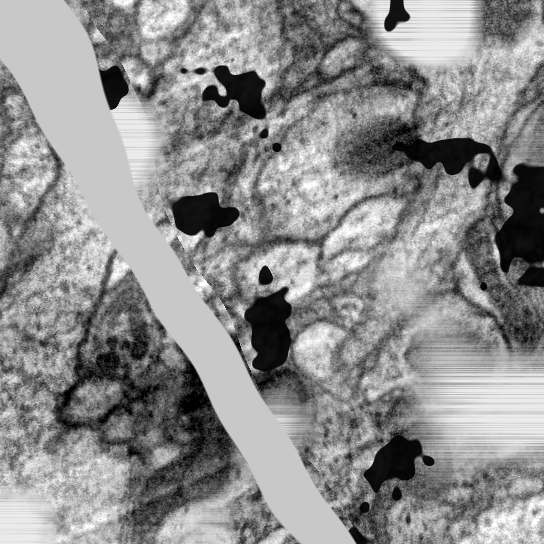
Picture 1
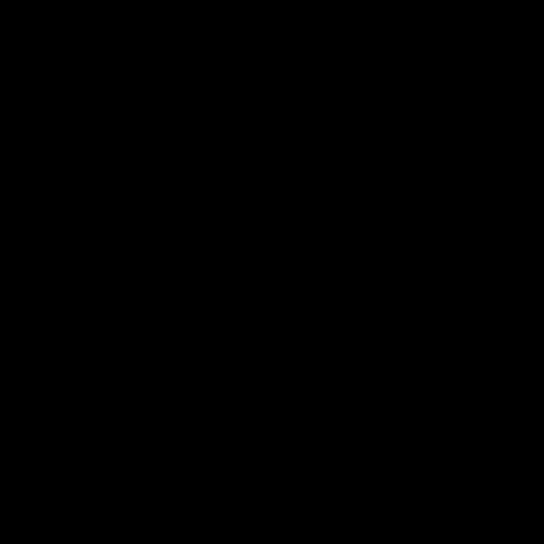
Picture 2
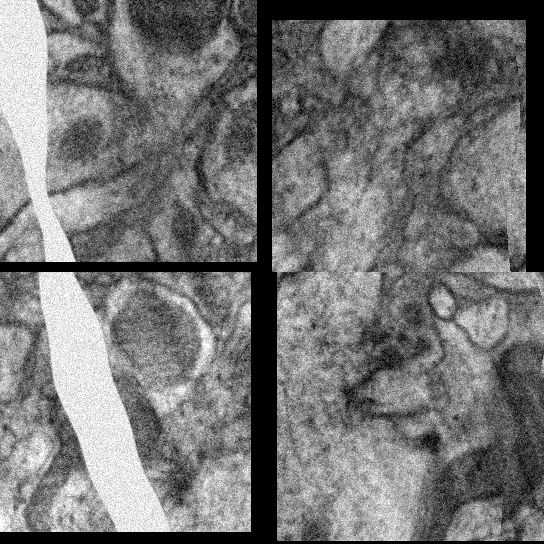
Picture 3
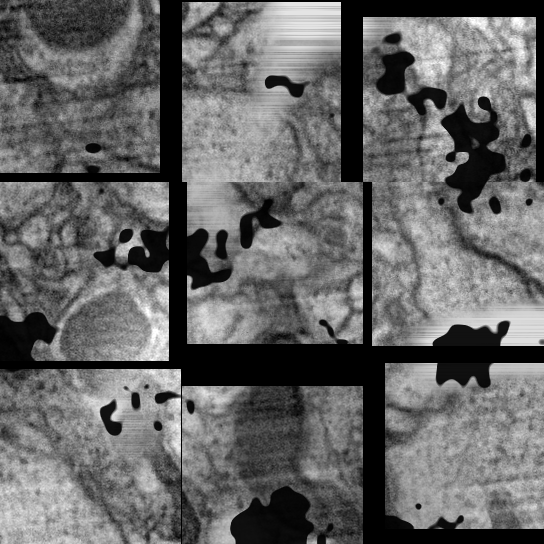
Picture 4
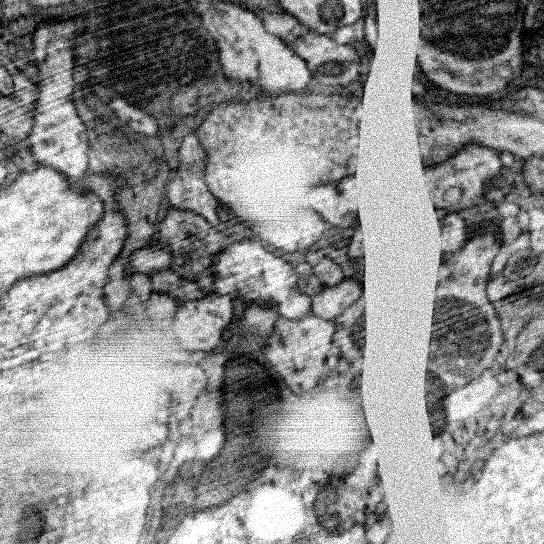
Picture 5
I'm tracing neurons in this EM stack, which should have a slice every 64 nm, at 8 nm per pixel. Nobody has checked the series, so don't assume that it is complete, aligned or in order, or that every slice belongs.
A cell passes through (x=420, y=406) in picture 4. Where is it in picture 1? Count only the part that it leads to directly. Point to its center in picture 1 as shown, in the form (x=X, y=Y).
(x=91, y=399)

